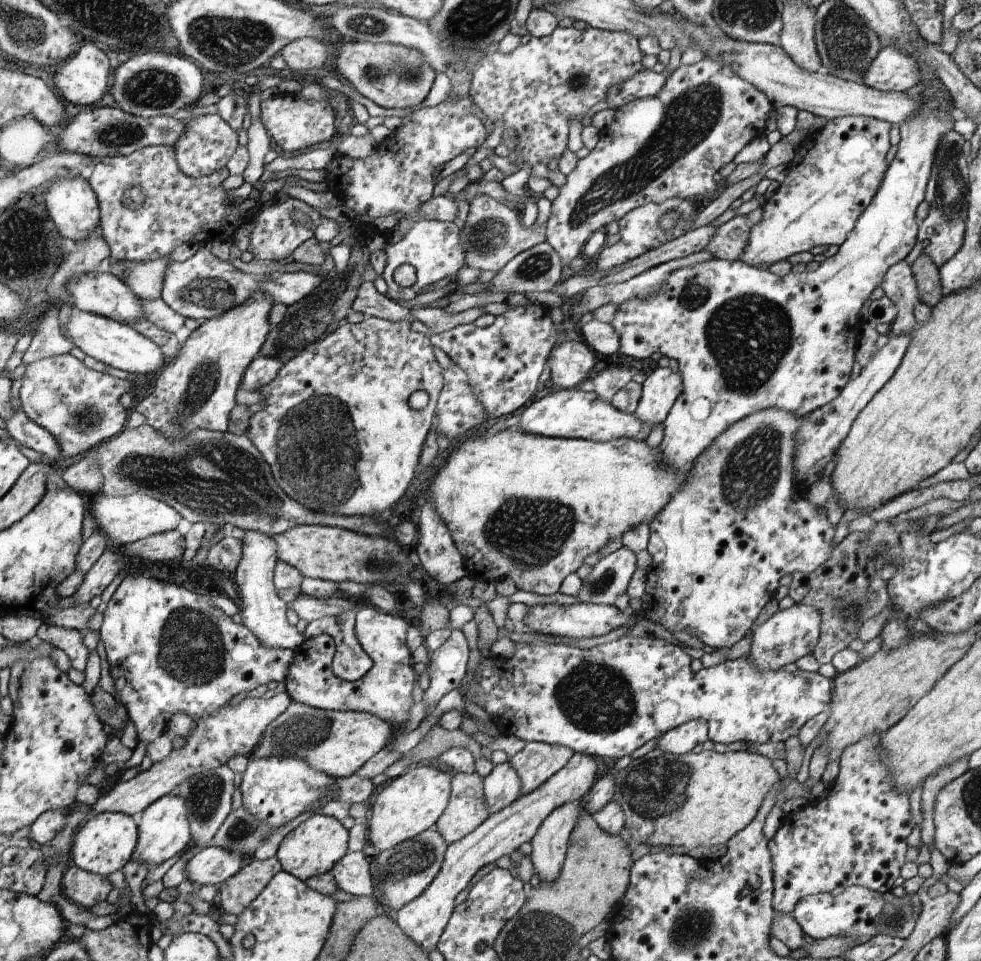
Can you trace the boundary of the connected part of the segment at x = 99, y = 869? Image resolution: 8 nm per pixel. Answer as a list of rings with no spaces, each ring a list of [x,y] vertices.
[[[102,812],[90,818],[72,838],[69,863],[88,872],[108,876],[128,863],[130,854],[136,848],[138,828],[130,815],[122,812]]]

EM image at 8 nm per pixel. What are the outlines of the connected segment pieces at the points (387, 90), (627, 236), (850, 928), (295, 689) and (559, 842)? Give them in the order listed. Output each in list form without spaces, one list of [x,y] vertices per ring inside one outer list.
[[[345,39],[337,43],[336,48],[338,55],[334,63],[337,72],[350,81],[354,90],[382,108],[410,111],[428,96],[435,81],[436,72],[428,60],[418,50],[402,44]]]
[[[673,198],[661,203],[648,203],[636,207],[634,210],[628,212],[627,215],[624,215],[618,222],[621,239],[614,245],[608,246],[599,252],[597,263],[602,275],[607,274],[608,270],[612,270],[612,268],[617,268],[620,264],[628,262],[628,260],[634,260],[634,258],[638,258],[638,256],[642,256],[642,254],[648,252],[648,250],[658,248],[658,246],[670,242],[672,234],[671,232],[664,232],[664,230],[660,228],[660,218],[662,218],[666,212],[676,212],[676,210],[696,210],[696,208],[692,206],[692,202],[688,204],[688,200]]]
[[[863,886],[836,887],[830,892],[806,896],[799,900],[793,910],[793,917],[800,924],[804,933],[812,938],[846,936],[861,945],[878,935],[876,920],[885,902],[881,892],[874,892]]]
[[[364,606],[356,614],[356,638],[366,654],[373,660],[368,672],[355,681],[347,681],[335,674],[335,640],[323,634],[305,641],[293,649],[294,664],[285,680],[287,693],[292,701],[327,711],[370,712],[388,720],[398,732],[408,724],[410,708],[414,705],[414,670],[410,666],[410,650],[406,646],[406,620],[396,614],[380,612],[377,607]]]
[[[579,801],[570,802],[556,808],[530,841],[534,872],[544,882],[554,882],[566,862],[571,832],[580,819],[579,804]]]

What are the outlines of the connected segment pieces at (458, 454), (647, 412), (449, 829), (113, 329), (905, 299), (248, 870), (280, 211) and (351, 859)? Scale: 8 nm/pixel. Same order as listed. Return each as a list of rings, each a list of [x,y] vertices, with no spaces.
[[[506,428],[499,432],[483,432],[475,435],[473,438],[466,439],[458,448],[450,453],[443,466],[437,468],[433,481],[428,486],[425,500],[432,500],[434,508],[438,511],[440,518],[446,524],[448,532],[451,532],[452,540],[455,541],[458,552],[463,556],[465,563],[466,576],[473,578],[475,581],[486,580],[495,583],[503,578],[510,578],[520,590],[526,592],[536,592],[536,594],[556,594],[560,590],[562,580],[577,572],[580,564],[586,560],[586,556],[594,554],[598,548],[606,546],[610,540],[621,538],[624,532],[632,530],[638,524],[650,524],[660,510],[671,500],[672,494],[678,493],[680,486],[686,482],[688,471],[666,472],[660,468],[660,456],[662,450],[660,447],[652,448],[646,441],[632,440],[631,438],[619,438],[606,442],[598,442],[589,439],[560,438],[556,436],[538,436],[530,432],[522,432],[520,428],[510,430]]]
[[[658,367],[642,385],[640,402],[633,414],[648,426],[662,425],[683,392],[680,370]]]
[[[478,772],[455,773],[451,782],[451,800],[436,822],[438,832],[449,844],[470,835],[489,815],[484,779]]]
[[[73,306],[69,321],[65,322],[65,328],[66,338],[69,338],[70,342],[78,346],[82,352],[104,362],[107,366],[126,370],[130,374],[160,372],[166,363],[164,352],[158,344],[154,344],[150,338],[136,332],[129,324],[112,318],[84,312]]]
[[[897,262],[888,269],[881,284],[885,295],[892,300],[898,310],[890,330],[890,334],[894,336],[900,334],[911,336],[918,326],[914,318],[914,306],[919,298],[913,271],[908,262]]]
[[[252,858],[234,876],[220,884],[224,912],[238,916],[258,898],[267,884],[283,870],[278,858]]]
[[[288,198],[284,202],[272,203],[266,208],[262,208],[255,217],[252,217],[252,232],[250,232],[250,238],[248,238],[249,248],[248,252],[252,253],[253,258],[257,261],[261,260],[274,260],[276,261],[290,261],[292,252],[302,244],[308,238],[315,236],[315,230],[308,228],[308,226],[302,226],[298,222],[294,222],[292,214],[294,212],[304,212],[308,218],[312,221],[314,226],[318,227],[319,224],[324,222],[324,217],[314,207],[308,203],[298,200],[298,198]]]
[[[347,852],[330,871],[336,886],[357,897],[374,897],[373,865],[364,852]]]

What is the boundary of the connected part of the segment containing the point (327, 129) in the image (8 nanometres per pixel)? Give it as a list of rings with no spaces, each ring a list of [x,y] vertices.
[[[278,93],[260,103],[260,119],[280,153],[292,156],[313,147],[328,145],[337,135],[334,109],[326,102],[304,102],[293,94]]]

